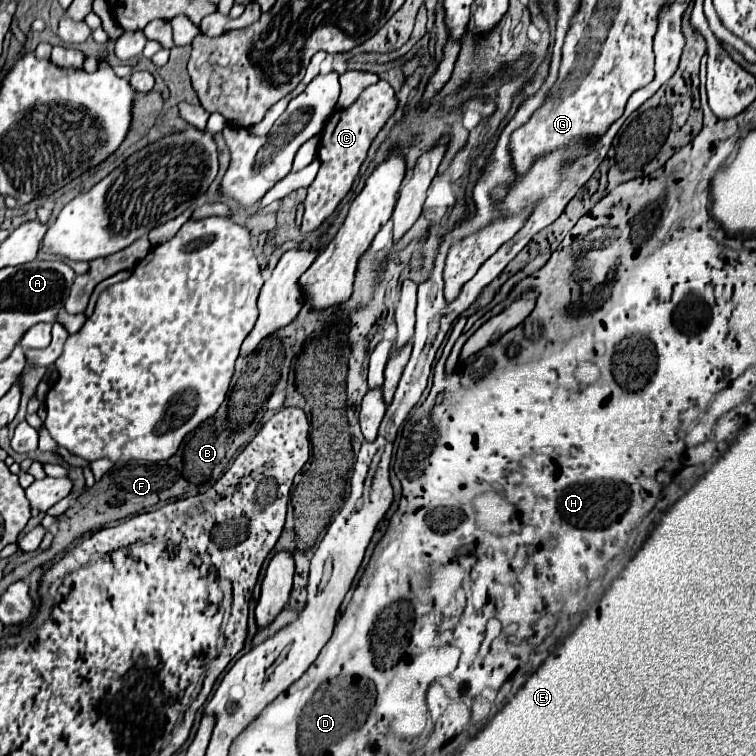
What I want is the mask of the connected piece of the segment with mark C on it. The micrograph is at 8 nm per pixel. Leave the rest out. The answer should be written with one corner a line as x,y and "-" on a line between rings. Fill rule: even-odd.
379,81
367,87
351,107
335,111
329,117
321,133
319,151
317,151
317,159
321,161
321,167
313,183
307,187
307,196
303,203
305,215
303,215
303,223
300,227
303,233
317,229
335,211
335,207
339,205
339,201
345,197
351,183
355,181
371,141
375,139
379,129
385,125
385,121
393,115
395,107
397,107
395,91
387,81

